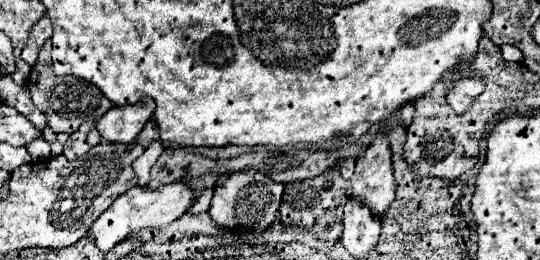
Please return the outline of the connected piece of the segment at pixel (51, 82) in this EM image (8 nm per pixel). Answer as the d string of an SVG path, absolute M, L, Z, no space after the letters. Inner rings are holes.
M48 39L41 48L37 61L32 66L32 72L28 76L28 90L32 94L32 102L34 106L46 114L48 118L48 126L58 134L58 132L64 132L64 134L72 134L78 130L78 126L86 120L92 120L92 122L98 122L110 108L112 108L112 102L90 82L86 80L80 80L76 76L56 76L52 68L51 59L52 43Z

